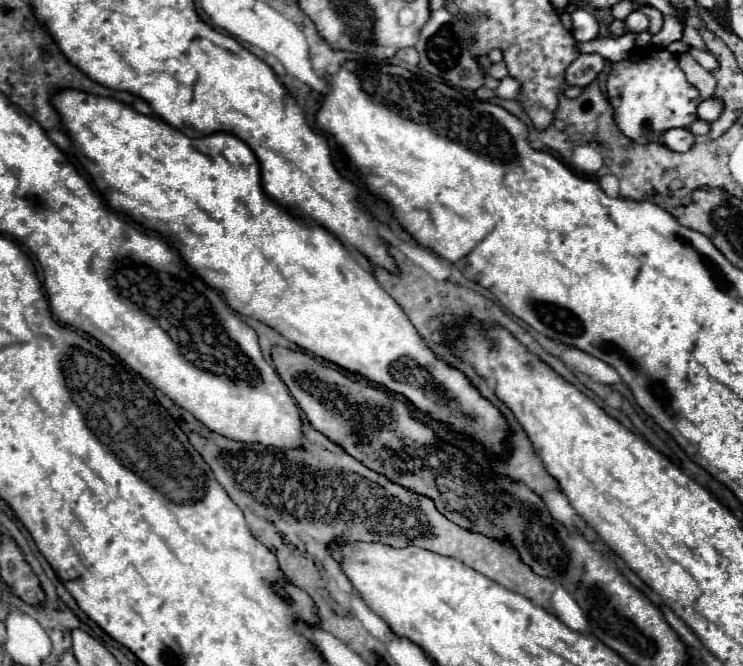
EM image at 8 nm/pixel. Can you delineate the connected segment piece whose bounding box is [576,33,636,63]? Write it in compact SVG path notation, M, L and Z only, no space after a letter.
M626 33L624 37L608 37L608 39L592 39L586 43L576 43L576 49L580 53L598 53L604 59L616 63L628 57L628 53L634 49L634 33Z

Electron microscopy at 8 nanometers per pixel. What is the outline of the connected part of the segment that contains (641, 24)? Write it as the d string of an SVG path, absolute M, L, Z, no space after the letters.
M632 11L624 23L626 23L626 27L628 27L630 31L634 31L634 33L648 31L648 25L650 25L648 17L646 17L642 11Z

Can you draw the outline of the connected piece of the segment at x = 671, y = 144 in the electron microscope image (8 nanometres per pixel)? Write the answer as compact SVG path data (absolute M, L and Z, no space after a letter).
M670 129L664 133L664 145L672 151L688 151L696 143L696 137L688 129Z

